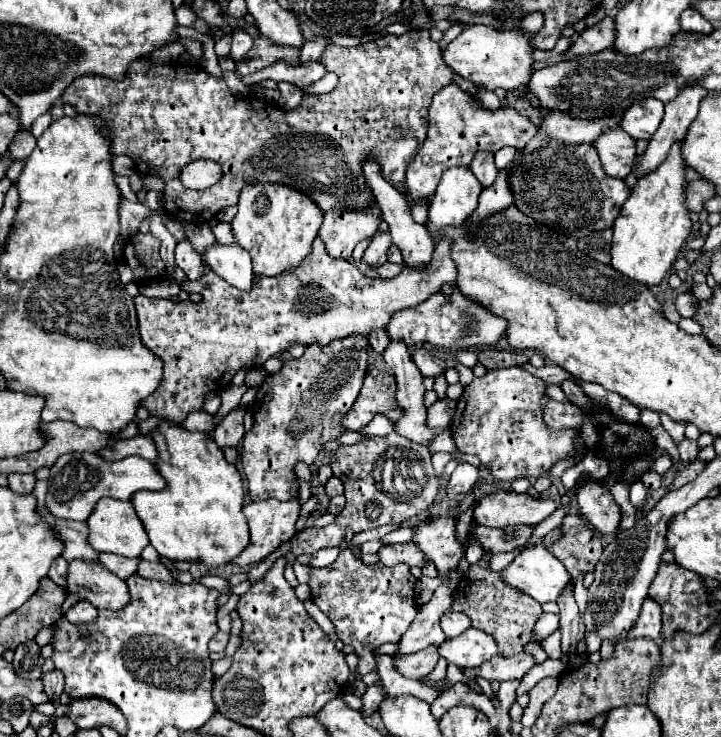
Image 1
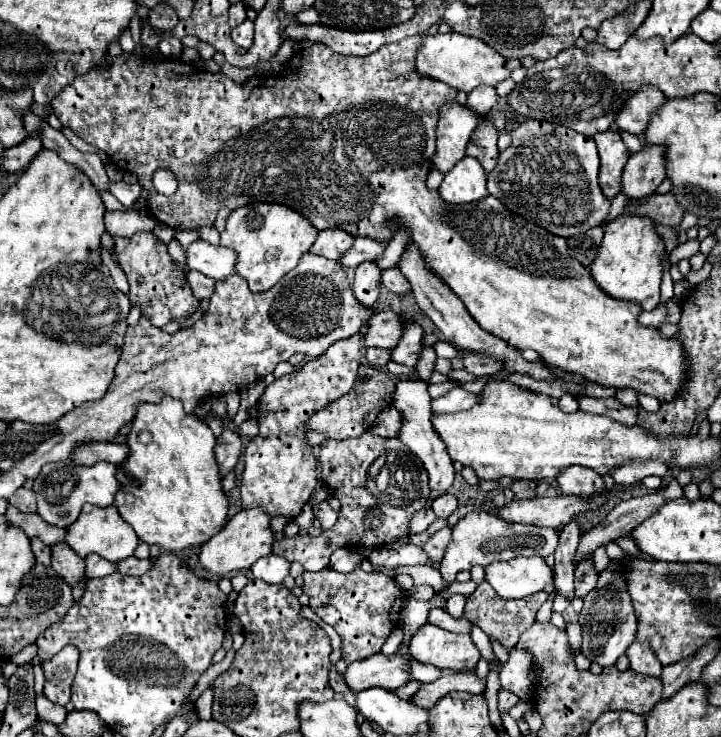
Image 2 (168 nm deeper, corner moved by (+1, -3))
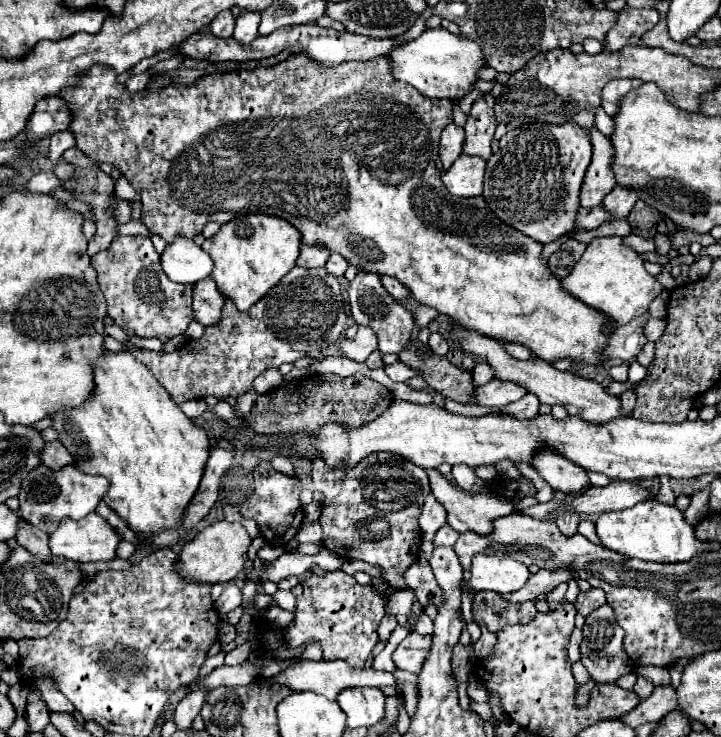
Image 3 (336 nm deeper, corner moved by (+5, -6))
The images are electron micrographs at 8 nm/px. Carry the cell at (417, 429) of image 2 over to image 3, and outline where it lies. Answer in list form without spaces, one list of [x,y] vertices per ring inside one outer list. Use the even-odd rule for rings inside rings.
[[[426,468],[426,474],[430,478],[430,490],[434,494],[434,498],[446,508],[448,512],[448,524],[456,530],[456,532],[466,532],[466,530],[474,530],[478,534],[488,534],[492,532],[492,520],[500,518],[500,516],[508,516],[512,514],[516,508],[512,506],[510,500],[498,498],[494,494],[478,494],[478,496],[468,496],[468,492],[456,488],[450,480],[446,480],[440,470],[436,468]]]

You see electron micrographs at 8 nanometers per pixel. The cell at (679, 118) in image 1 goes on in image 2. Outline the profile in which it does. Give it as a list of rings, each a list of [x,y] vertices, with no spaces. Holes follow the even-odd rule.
[[[660,145],[644,147],[630,155],[622,173],[622,193],[628,199],[642,199],[652,195],[666,179],[666,157]]]

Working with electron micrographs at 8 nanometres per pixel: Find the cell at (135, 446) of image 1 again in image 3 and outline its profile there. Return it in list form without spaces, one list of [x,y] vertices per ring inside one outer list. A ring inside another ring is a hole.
[[[52,440],[44,446],[44,452],[42,452],[44,466],[50,466],[52,470],[60,470],[60,468],[74,464],[74,462],[76,462],[76,456],[68,454],[68,450],[58,440]]]

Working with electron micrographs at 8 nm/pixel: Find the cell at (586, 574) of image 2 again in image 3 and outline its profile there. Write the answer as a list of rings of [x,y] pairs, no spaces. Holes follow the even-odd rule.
[[[590,588],[588,592],[580,592],[574,606],[582,616],[588,616],[588,612],[592,612],[594,608],[598,608],[600,604],[606,604],[604,592],[600,592],[600,588]]]

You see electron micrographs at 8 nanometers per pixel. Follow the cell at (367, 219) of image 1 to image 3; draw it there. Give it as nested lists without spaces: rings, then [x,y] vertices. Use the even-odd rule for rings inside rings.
[[[304,244],[300,248],[300,256],[298,256],[298,266],[304,266],[304,268],[318,268],[318,266],[324,266],[326,260],[330,256],[330,250],[322,244]]]

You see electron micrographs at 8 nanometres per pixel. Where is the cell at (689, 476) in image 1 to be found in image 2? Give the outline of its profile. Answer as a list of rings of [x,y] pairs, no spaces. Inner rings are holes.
[[[672,481],[664,489],[648,493],[644,497],[636,497],[636,499],[628,499],[628,501],[618,503],[604,517],[602,523],[598,523],[594,529],[586,531],[580,537],[576,557],[574,557],[574,567],[580,561],[590,559],[592,553],[598,547],[604,547],[610,541],[614,541],[614,539],[618,539],[622,535],[628,535],[630,529],[634,529],[636,525],[640,525],[640,521],[650,517],[664,501],[674,501],[674,499],[680,499],[680,497],[682,497],[682,487],[678,485],[678,481]]]

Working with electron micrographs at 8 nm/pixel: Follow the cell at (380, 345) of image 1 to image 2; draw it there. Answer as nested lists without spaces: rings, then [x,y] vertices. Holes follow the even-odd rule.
[[[370,347],[370,349],[366,349],[366,359],[368,359],[368,363],[372,367],[386,367],[386,363],[390,361],[390,351]]]

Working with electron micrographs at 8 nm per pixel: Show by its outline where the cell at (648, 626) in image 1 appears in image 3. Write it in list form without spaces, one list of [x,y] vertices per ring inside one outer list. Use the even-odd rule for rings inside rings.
[[[636,676],[636,684],[634,684],[634,692],[640,696],[640,698],[646,698],[650,692],[654,690],[654,684],[648,680],[648,678],[644,678],[644,676]]]

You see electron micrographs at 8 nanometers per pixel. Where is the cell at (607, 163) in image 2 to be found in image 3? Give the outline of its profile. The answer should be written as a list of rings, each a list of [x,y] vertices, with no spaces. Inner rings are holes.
[[[598,130],[590,132],[590,142],[592,142],[594,154],[592,154],[592,164],[584,178],[584,188],[580,192],[580,204],[586,208],[600,206],[604,196],[616,186],[616,178],[612,174],[614,146]]]

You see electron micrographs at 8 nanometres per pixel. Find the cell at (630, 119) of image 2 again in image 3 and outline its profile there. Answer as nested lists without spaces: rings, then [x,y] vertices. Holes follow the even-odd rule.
[[[612,80],[606,84],[602,90],[602,108],[610,114],[616,116],[620,108],[620,100],[634,88],[638,88],[642,82],[640,80]]]

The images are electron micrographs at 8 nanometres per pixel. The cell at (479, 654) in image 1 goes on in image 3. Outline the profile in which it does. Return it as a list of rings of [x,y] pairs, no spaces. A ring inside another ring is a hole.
[[[410,632],[400,642],[400,646],[396,648],[392,658],[394,658],[394,662],[400,670],[420,674],[430,650],[432,650],[432,636],[430,634],[424,636],[424,634],[418,634],[418,632]]]

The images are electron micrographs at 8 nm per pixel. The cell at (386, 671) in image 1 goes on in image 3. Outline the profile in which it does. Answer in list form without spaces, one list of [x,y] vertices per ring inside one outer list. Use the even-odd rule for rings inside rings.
[[[388,614],[388,616],[384,616],[384,620],[380,622],[380,628],[378,628],[378,636],[380,636],[380,640],[382,642],[388,642],[388,636],[392,634],[392,630],[398,626],[398,622],[396,622],[396,618],[392,616],[392,614]]]

